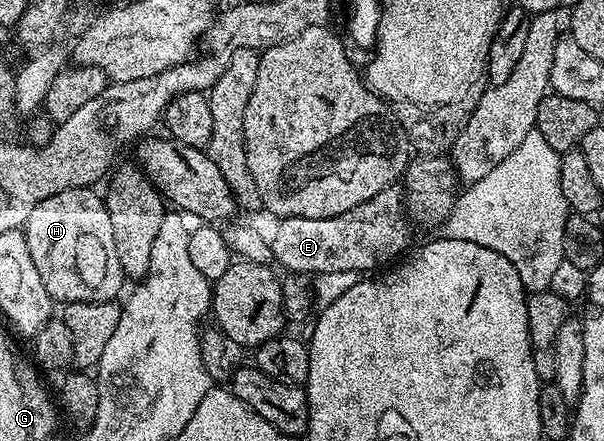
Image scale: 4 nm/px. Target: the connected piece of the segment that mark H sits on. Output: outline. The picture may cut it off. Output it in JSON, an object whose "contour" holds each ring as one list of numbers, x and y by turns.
{"contour":[[91,188,57,192,57,196,41,200,41,204,29,212,29,220,22,228,29,256,33,258,33,264,37,264,37,272,41,275,41,284,45,284,45,292,49,292,56,303,113,302,120,297,119,289,125,283,121,262,117,260,117,244,113,244,113,220,109,220,106,201,100,195,98,198,95,192]]}

